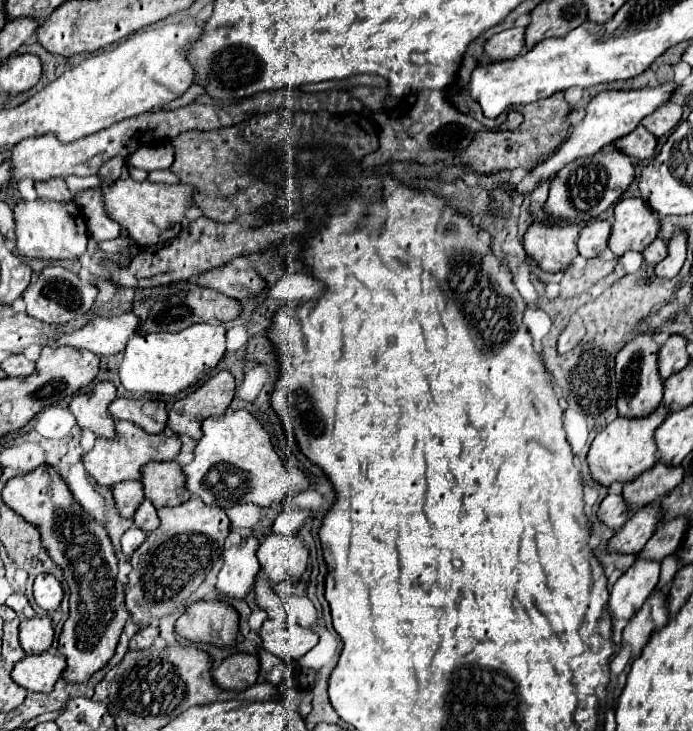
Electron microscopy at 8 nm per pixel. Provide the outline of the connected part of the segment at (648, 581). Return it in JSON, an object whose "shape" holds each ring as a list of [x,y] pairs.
{"shape":[[[637,559],[611,589],[609,609],[613,619],[631,619],[659,581],[661,561]]]}

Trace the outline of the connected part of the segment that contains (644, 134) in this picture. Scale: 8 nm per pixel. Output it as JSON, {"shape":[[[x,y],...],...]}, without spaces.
{"shape":[[[639,125],[635,131],[631,131],[629,135],[621,137],[615,141],[615,147],[619,151],[623,151],[625,155],[629,157],[635,157],[635,159],[649,159],[653,157],[655,153],[655,147],[657,147],[657,139],[643,127]]]}

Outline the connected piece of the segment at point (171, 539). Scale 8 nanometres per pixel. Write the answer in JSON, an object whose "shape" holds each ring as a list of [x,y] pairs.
{"shape":[[[191,497],[189,501],[185,501],[183,505],[177,505],[177,507],[163,507],[157,513],[159,513],[161,525],[155,531],[151,531],[147,535],[145,543],[131,555],[129,561],[133,565],[133,571],[129,573],[129,583],[125,585],[127,609],[133,617],[133,621],[139,623],[141,627],[149,625],[155,617],[161,619],[163,615],[169,615],[171,611],[175,611],[183,605],[183,601],[201,585],[205,575],[211,571],[213,549],[223,547],[225,539],[229,535],[229,519],[227,519],[225,509],[215,507],[215,505],[205,505],[203,501],[199,501],[199,497]]]}

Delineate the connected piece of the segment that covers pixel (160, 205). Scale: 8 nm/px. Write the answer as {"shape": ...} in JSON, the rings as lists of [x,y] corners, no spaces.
{"shape":[[[113,157],[109,159],[97,175],[101,177],[101,199],[105,203],[107,215],[121,225],[121,229],[127,229],[129,235],[143,247],[155,245],[159,241],[173,239],[181,233],[181,227],[185,229],[189,225],[185,213],[191,209],[193,201],[193,189],[191,185],[167,185],[167,183],[149,183],[145,181],[133,181],[127,175],[125,159]]]}

